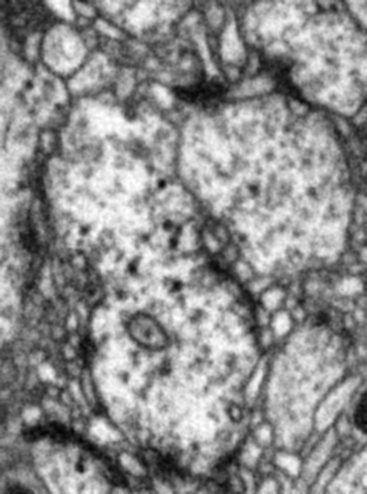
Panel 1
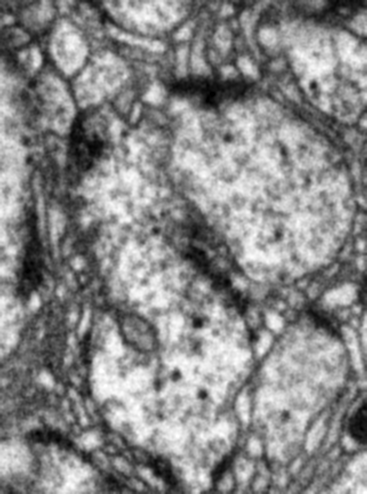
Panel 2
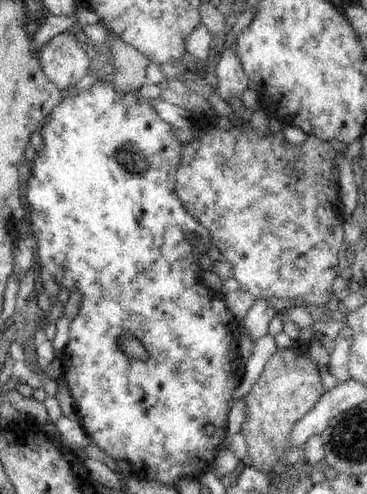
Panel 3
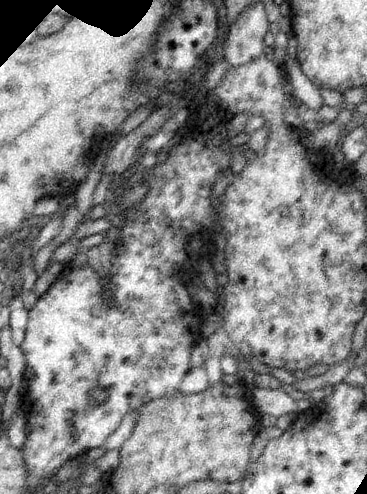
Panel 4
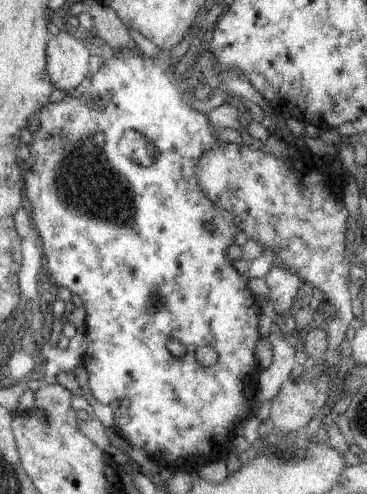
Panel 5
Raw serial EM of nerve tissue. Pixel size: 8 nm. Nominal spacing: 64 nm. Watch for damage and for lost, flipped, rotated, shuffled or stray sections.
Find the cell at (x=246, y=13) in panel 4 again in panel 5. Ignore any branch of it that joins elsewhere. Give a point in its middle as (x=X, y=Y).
(x=67, y=62)

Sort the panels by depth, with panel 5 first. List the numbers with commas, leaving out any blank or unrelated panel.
5, 3, 1, 2, 4

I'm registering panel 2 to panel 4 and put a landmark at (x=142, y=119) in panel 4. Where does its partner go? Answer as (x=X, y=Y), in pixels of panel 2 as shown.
(x=47, y=175)

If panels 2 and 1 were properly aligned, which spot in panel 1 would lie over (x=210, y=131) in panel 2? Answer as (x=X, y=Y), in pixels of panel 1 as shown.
(x=207, y=125)

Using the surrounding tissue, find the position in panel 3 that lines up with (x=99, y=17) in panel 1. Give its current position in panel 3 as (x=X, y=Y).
(x=102, y=26)

